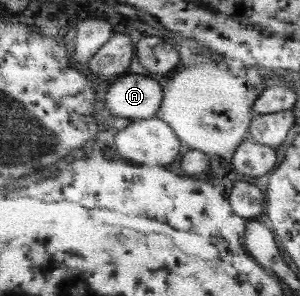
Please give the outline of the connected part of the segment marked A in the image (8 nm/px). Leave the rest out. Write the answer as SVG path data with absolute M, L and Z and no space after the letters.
M127 73L115 79L111 87L107 88L103 96L103 107L107 107L117 117L129 117L129 119L145 119L151 117L159 104L162 103L162 89L153 79L141 74Z

